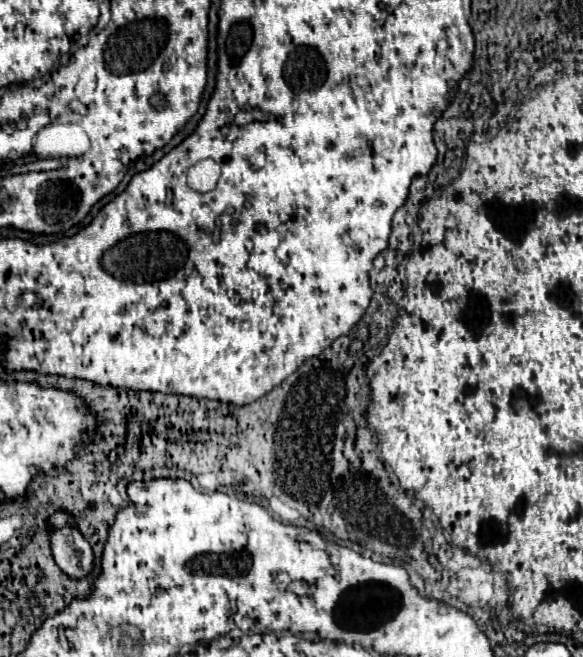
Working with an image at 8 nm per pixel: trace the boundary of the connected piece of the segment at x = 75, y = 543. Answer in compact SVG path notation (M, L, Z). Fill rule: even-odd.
M66 512L52 514L52 556L60 570L70 578L86 578L94 570L94 554L86 538L70 522Z

